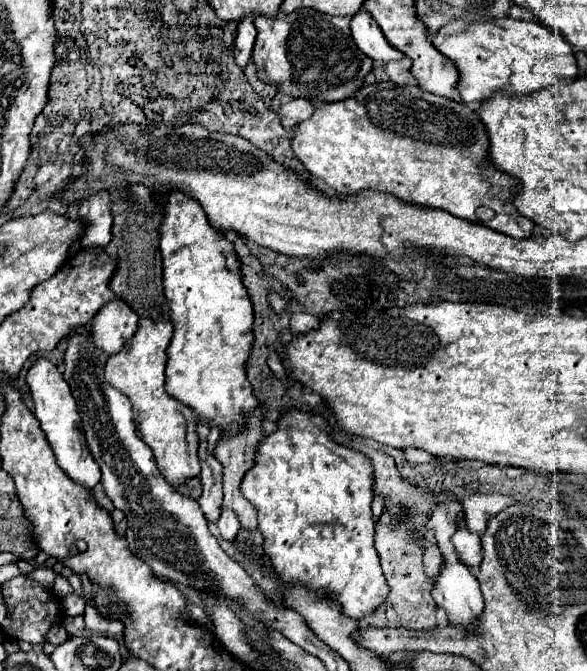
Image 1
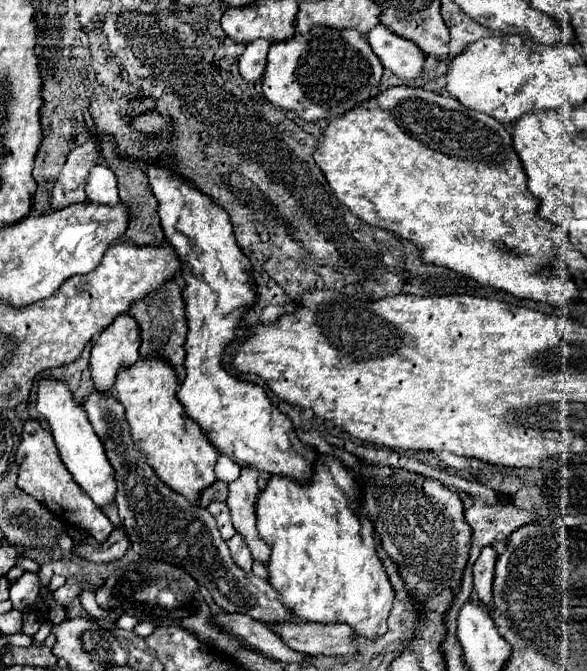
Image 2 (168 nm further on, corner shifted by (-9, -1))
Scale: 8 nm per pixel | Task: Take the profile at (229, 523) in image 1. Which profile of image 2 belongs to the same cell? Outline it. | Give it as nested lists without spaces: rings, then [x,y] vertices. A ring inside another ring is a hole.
[[[234,535],[230,541],[228,541],[228,547],[230,547],[230,555],[232,555],[232,561],[244,569],[244,571],[250,571],[252,569],[252,555],[244,543],[244,539],[240,535]]]

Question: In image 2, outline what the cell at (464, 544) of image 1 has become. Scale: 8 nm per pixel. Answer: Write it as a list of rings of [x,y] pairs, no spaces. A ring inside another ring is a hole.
[[[484,547],[478,561],[474,563],[474,593],[476,599],[488,609],[492,607],[492,581],[494,581],[494,565],[496,565],[498,553],[492,547]]]

